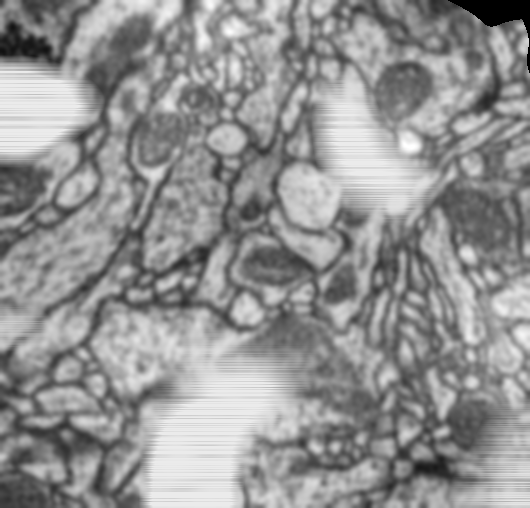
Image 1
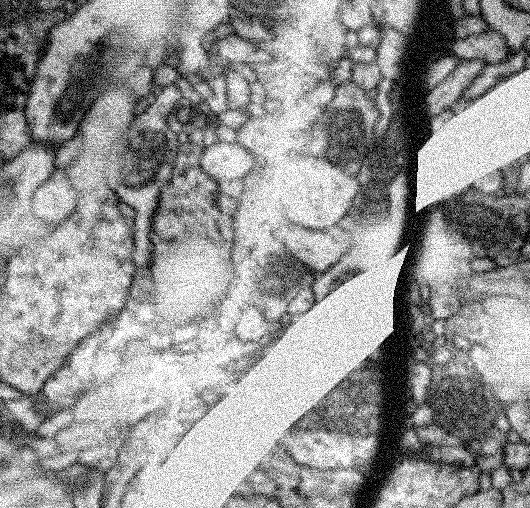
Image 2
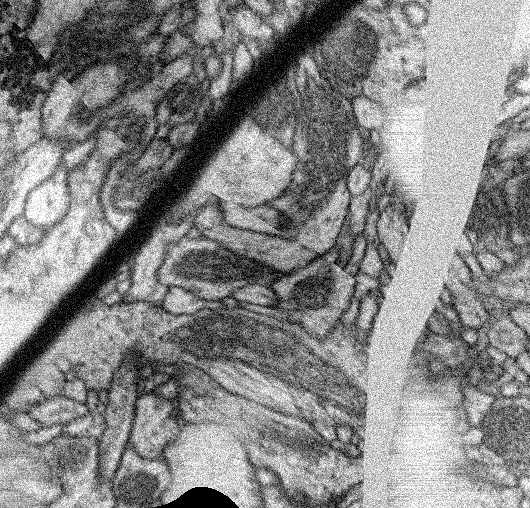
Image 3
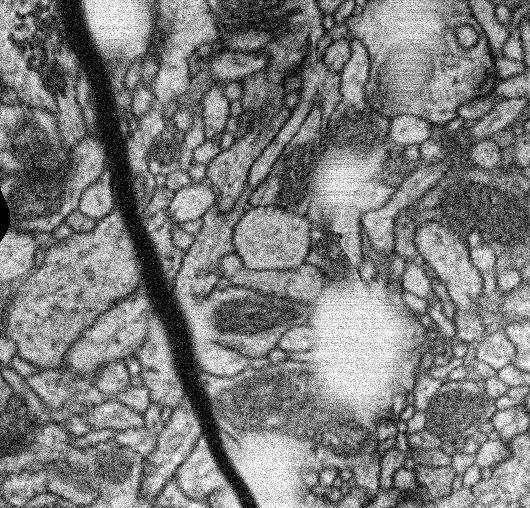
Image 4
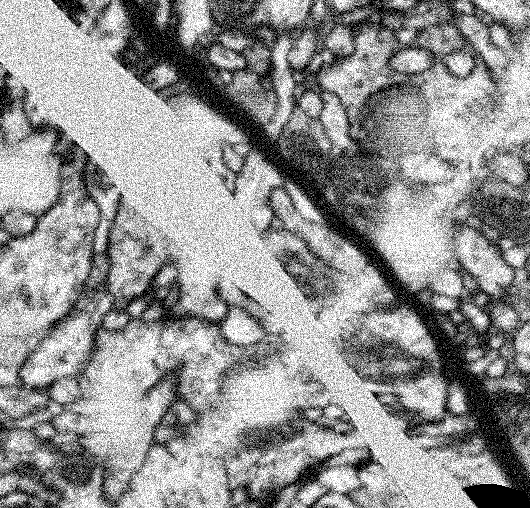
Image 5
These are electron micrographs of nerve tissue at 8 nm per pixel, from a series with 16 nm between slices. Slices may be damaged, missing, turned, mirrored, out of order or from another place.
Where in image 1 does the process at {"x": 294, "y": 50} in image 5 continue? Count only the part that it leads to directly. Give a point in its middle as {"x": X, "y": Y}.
{"x": 324, "y": 3}

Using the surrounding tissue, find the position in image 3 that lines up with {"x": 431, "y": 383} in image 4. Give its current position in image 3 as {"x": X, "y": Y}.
{"x": 483, "y": 398}

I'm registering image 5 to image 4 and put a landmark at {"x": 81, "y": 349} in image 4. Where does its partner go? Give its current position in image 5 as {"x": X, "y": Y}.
{"x": 32, "y": 370}

